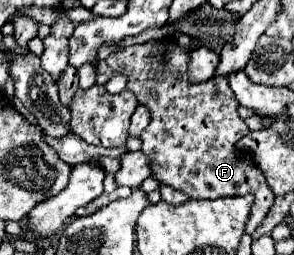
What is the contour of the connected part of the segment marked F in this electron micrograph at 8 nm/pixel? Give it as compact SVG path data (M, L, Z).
M150 40L140 46L128 46L114 54L110 54L106 60L98 60L96 64L96 84L104 86L110 78L124 74L128 78L126 88L132 90L138 98L138 104L146 106L152 114L150 124L142 132L142 152L150 158L152 178L168 184L190 198L218 198L218 196L254 196L254 210L246 223L245 232L252 234L266 218L270 206L274 204L274 192L266 184L264 172L256 166L254 158L248 152L242 152L238 148L238 140L244 138L250 128L238 114L238 100L234 98L234 92L228 86L226 76L214 76L202 84L190 84L188 82L188 54L184 48L180 48L172 40Z

